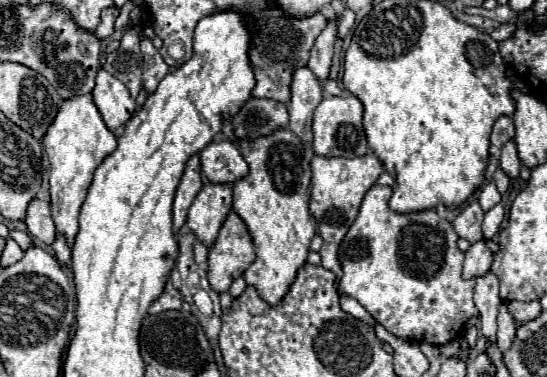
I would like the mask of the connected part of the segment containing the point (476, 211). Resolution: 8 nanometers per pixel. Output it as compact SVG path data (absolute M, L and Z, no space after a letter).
M470 202L460 214L458 218L454 220L454 230L460 238L468 240L470 244L478 242L478 240L484 240L482 236L482 218L484 218L484 212L480 208L478 202Z

